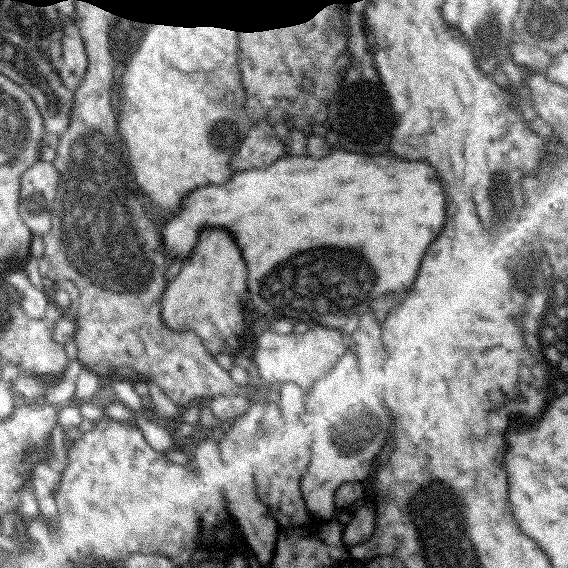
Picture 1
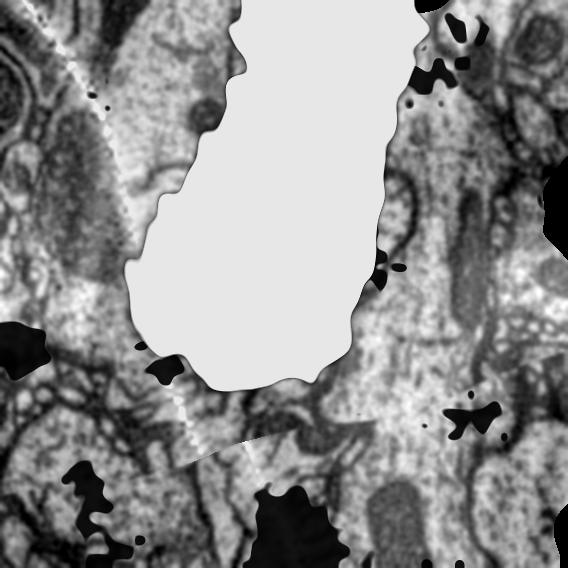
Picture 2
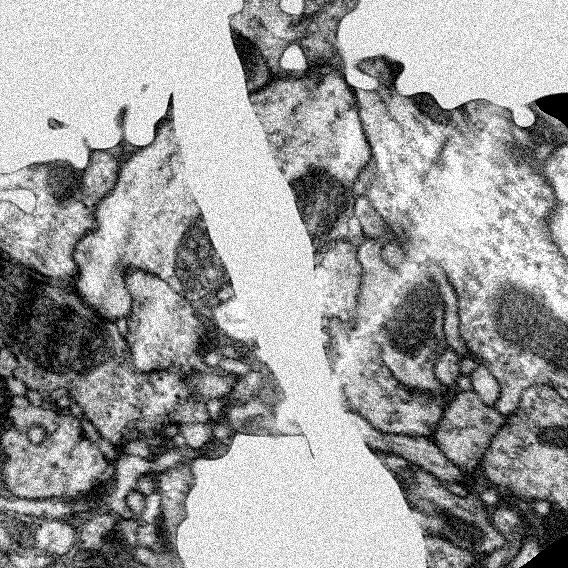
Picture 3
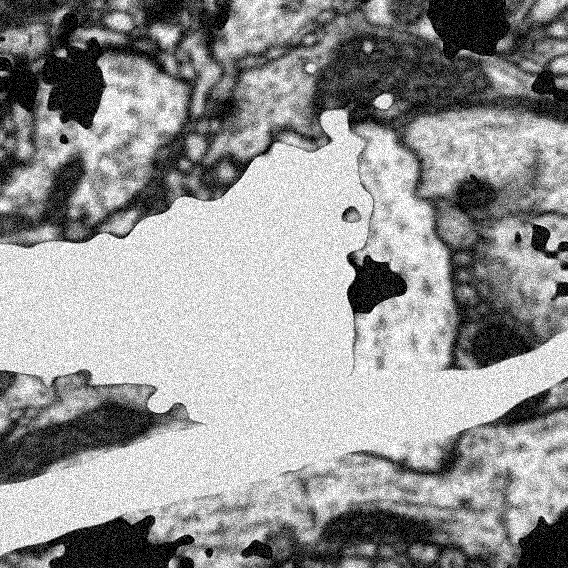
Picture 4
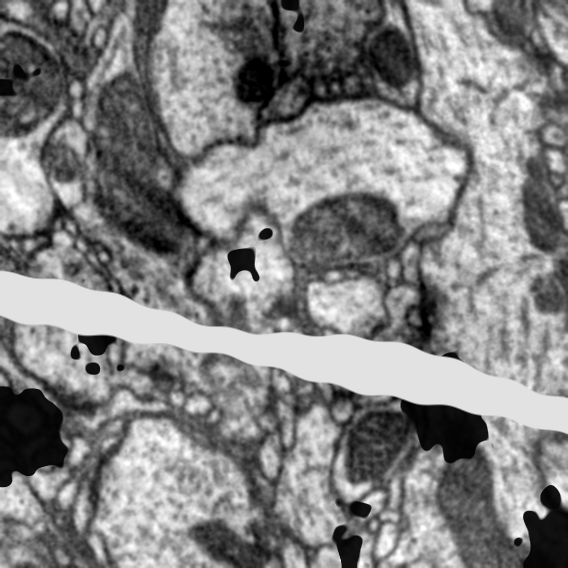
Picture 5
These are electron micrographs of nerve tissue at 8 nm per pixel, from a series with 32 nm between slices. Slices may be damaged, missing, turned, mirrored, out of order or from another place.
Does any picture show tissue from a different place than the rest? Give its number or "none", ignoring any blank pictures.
none

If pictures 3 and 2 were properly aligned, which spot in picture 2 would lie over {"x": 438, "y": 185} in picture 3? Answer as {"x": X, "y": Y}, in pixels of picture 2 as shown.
{"x": 405, "y": 358}

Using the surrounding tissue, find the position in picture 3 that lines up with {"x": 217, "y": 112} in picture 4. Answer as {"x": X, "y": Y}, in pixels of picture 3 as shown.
{"x": 159, "y": 439}

